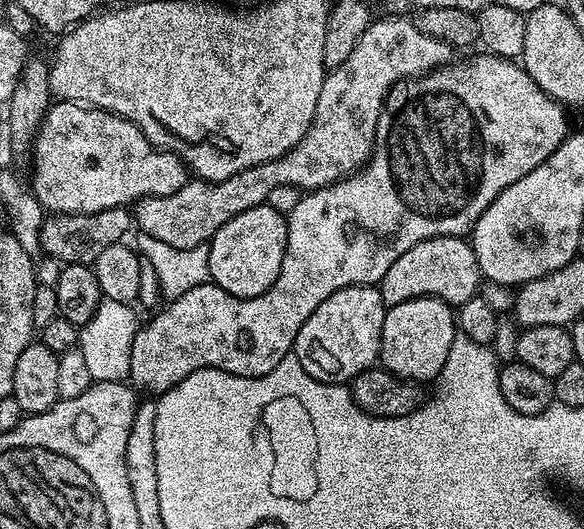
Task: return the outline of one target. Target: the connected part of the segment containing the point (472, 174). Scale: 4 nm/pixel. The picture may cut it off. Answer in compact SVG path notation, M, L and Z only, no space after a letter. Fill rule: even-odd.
M481 54L475 59L468 60L467 63L451 61L444 67L427 71L424 75L401 79L397 85L391 87L390 92L386 95L386 104L382 106L381 111L377 112L378 124L374 134L374 152L370 155L370 162L348 179L342 179L338 183L333 183L331 187L322 187L319 191L311 191L301 196L299 204L292 209L286 220L288 237L286 238L284 261L280 265L280 277L276 277L276 281L263 295L257 295L251 299L241 299L209 281L188 289L182 296L171 298L157 312L159 315L155 319L150 319L147 323L145 320L139 326L138 332L134 334L132 341L129 378L134 379L135 385L143 387L146 393L161 393L172 389L180 381L184 381L184 377L188 377L193 371L199 371L205 367L218 367L233 375L252 377L253 379L272 373L272 369L276 369L276 365L280 365L280 361L284 361L287 355L293 352L296 333L300 329L300 325L304 325L304 321L308 321L308 317L312 317L312 313L316 313L316 309L321 303L328 301L328 297L332 297L332 293L345 287L381 284L384 273L388 273L392 261L396 261L396 257L400 257L400 253L408 253L408 249L412 249L412 245L416 245L420 241L441 235L462 237L473 232L474 223L482 216L484 209L488 209L488 205L492 205L492 201L496 201L496 197L500 197L500 193L504 193L504 189L508 189L508 185L512 185L512 181L520 181L520 177L524 177L524 173L532 173L532 169L536 169L536 165L543 163L565 141L568 134L568 128L566 128L567 108L552 97L548 97L548 93L544 93L544 89L540 89L540 85L536 85L536 81L532 81L532 77L526 72L525 67L519 65L515 60L501 59L499 55ZM470 127L472 130L478 131L478 135L470 135Z

